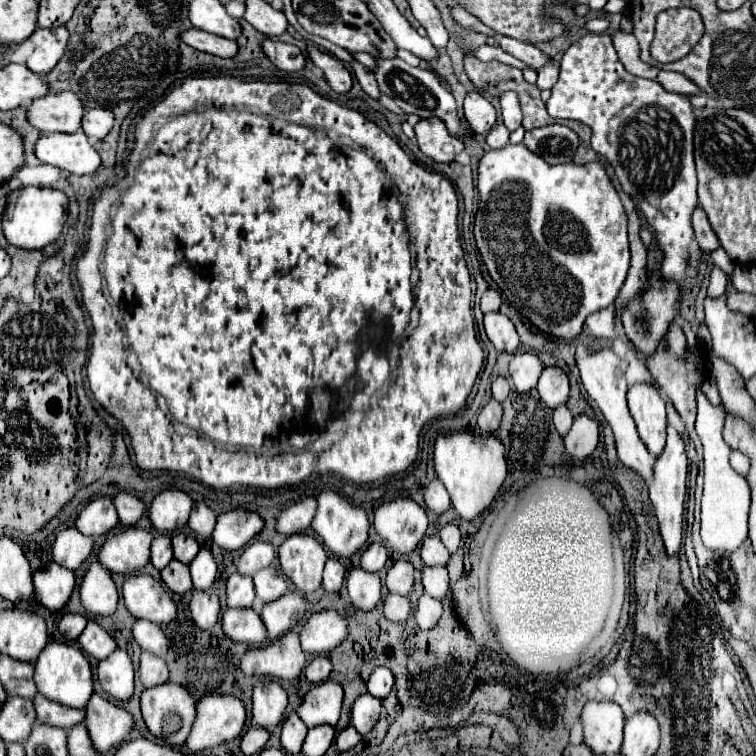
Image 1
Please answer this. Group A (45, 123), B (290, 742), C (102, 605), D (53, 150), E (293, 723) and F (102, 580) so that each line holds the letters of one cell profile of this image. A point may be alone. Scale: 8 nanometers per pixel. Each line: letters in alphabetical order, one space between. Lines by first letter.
A
B E
C F
D

